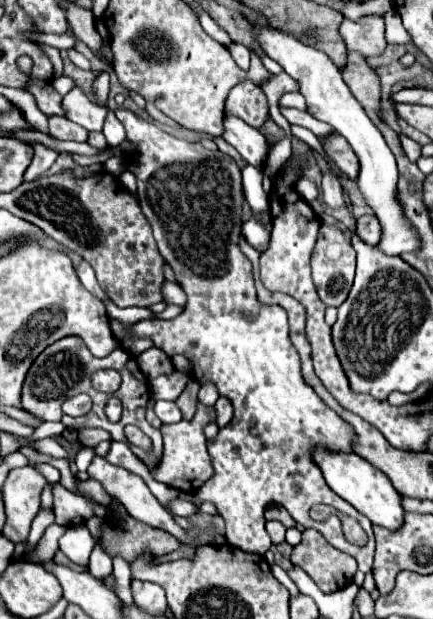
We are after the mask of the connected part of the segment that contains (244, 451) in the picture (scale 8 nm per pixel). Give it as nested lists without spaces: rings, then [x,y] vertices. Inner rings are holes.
[[[119,108],[115,116],[127,130],[127,140],[135,144],[135,154],[127,158],[129,170],[137,176],[137,194],[143,208],[143,214],[151,222],[159,252],[173,268],[177,282],[187,294],[185,312],[181,312],[173,320],[139,320],[129,326],[129,332],[113,332],[119,340],[125,336],[149,338],[157,348],[161,348],[167,356],[183,354],[193,362],[193,378],[199,382],[213,380],[219,394],[227,396],[233,404],[233,418],[227,426],[223,426],[215,438],[209,442],[209,454],[213,460],[215,474],[195,490],[195,498],[201,502],[211,502],[217,506],[219,514],[225,520],[225,536],[227,542],[243,552],[265,554],[272,546],[265,529],[263,512],[269,504],[279,504],[297,518],[305,528],[315,528],[323,534],[323,538],[335,548],[351,554],[358,564],[358,570],[364,574],[372,570],[375,536],[372,523],[359,516],[351,504],[339,500],[327,482],[323,480],[321,468],[313,462],[311,448],[329,448],[329,452],[337,444],[337,452],[353,452],[355,448],[355,430],[351,424],[341,420],[331,408],[325,406],[323,400],[305,384],[301,376],[301,360],[295,352],[295,346],[289,340],[289,322],[287,312],[283,312],[277,304],[263,304],[257,298],[251,260],[239,252],[239,238],[243,226],[243,192],[241,192],[241,170],[235,160],[221,152],[209,152],[199,148],[199,144],[191,144],[179,138],[169,136],[159,130],[155,124],[135,116],[131,110]],[[313,504],[329,504],[337,512],[355,518],[361,528],[367,532],[369,542],[365,546],[355,546],[347,541],[343,534],[343,524],[339,516],[327,518],[327,522],[315,522],[309,516]]]

